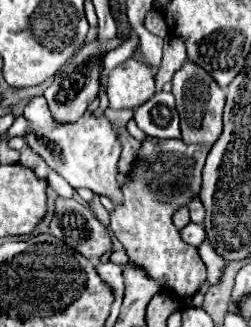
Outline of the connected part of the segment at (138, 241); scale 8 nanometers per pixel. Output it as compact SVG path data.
M148 139L142 143L136 175L124 181L124 207L116 207L110 215L110 227L124 245L128 261L180 301L190 299L206 283L206 267L198 257L198 251L184 245L180 239L178 229L172 223L172 213L198 195L206 155L208 147L198 143L186 145L182 139Z

